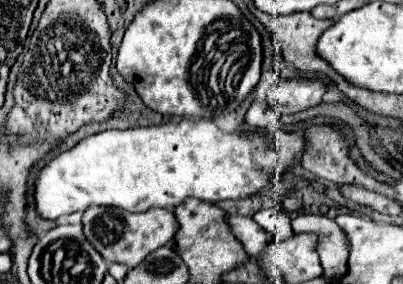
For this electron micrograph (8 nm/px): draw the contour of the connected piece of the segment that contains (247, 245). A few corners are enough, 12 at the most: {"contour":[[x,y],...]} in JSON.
{"contour":[[229,216],[231,234],[247,254],[259,254],[273,240],[251,218]]}

